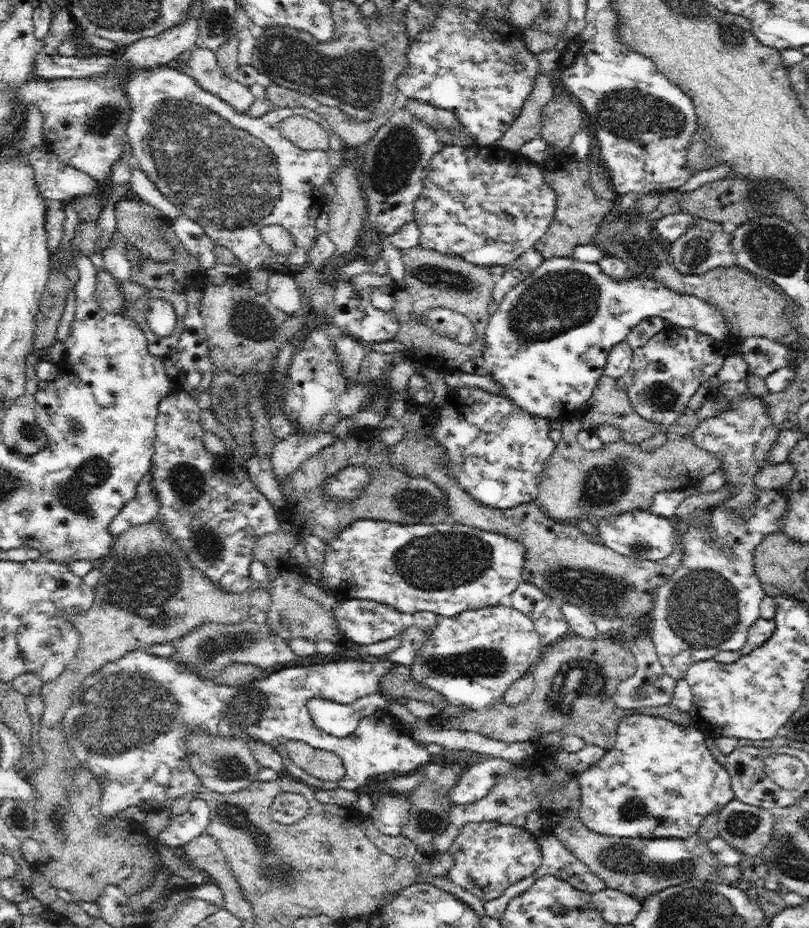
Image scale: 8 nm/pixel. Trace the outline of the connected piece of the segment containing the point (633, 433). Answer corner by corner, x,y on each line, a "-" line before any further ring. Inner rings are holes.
603,373
602,376
598,378
598,384
596,384
592,396
588,399
589,402
585,410
580,414
580,417
577,418
586,429
594,430
600,425
616,425
618,429
620,429
621,438
626,442
639,445
643,440
652,438
659,429
663,428
658,423
642,418
634,411
629,396
627,395
627,385
622,377
612,378
606,373

